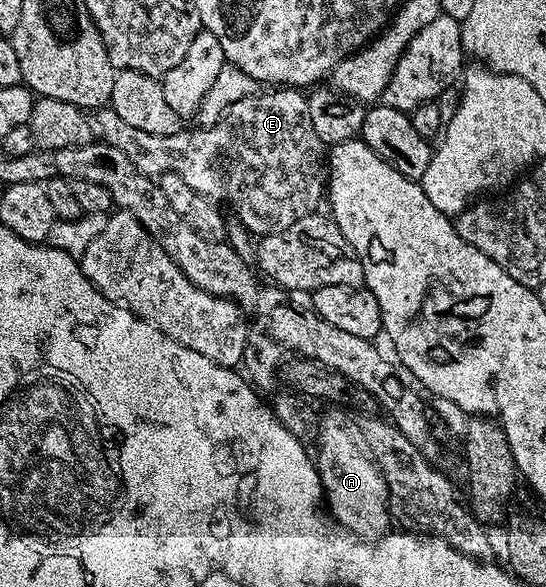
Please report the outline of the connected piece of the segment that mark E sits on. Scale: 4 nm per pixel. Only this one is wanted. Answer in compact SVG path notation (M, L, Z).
M277 86L272 90L258 91L256 96L239 98L235 106L225 111L218 124L197 126L194 132L182 130L170 136L147 134L147 130L135 130L135 126L123 122L112 106L96 109L91 123L94 133L104 143L115 146L115 150L123 150L123 154L143 170L143 174L154 178L168 172L179 174L183 182L187 182L187 186L200 196L214 202L226 200L230 210L241 219L242 226L249 232L257 232L258 237L287 230L287 226L295 226L299 218L316 213L317 203L320 200L322 203L327 188L327 172L323 167L327 148L321 143L319 134L315 134L315 126L311 126L308 95L296 88Z

